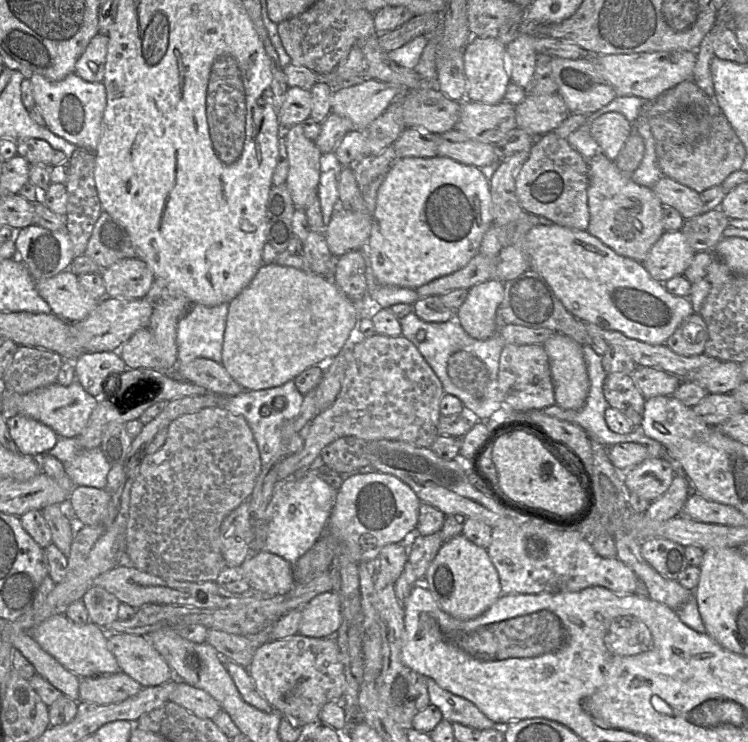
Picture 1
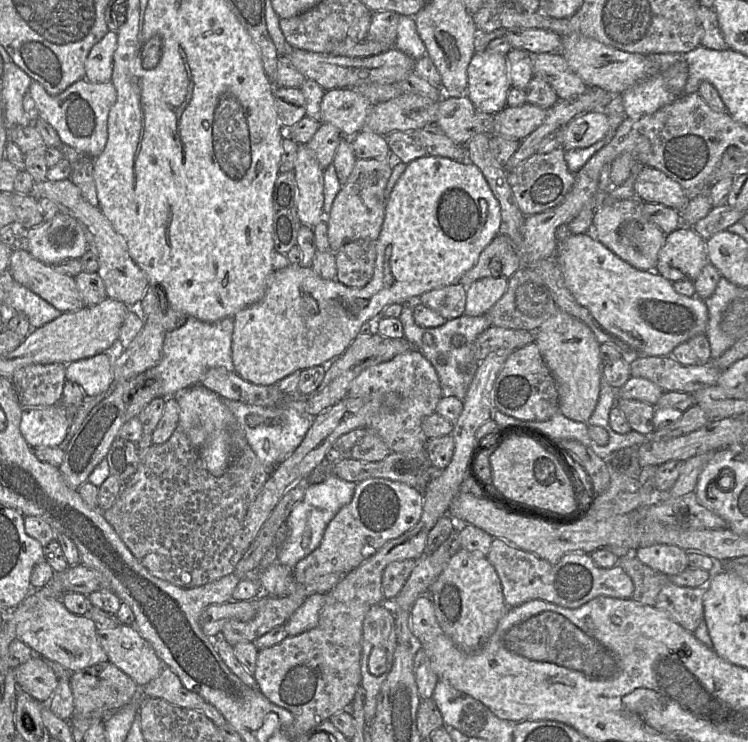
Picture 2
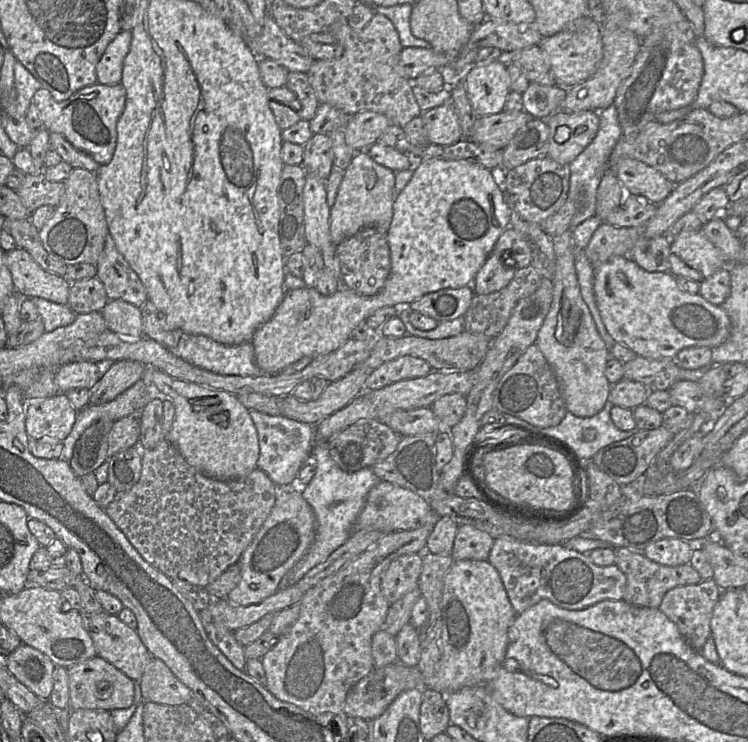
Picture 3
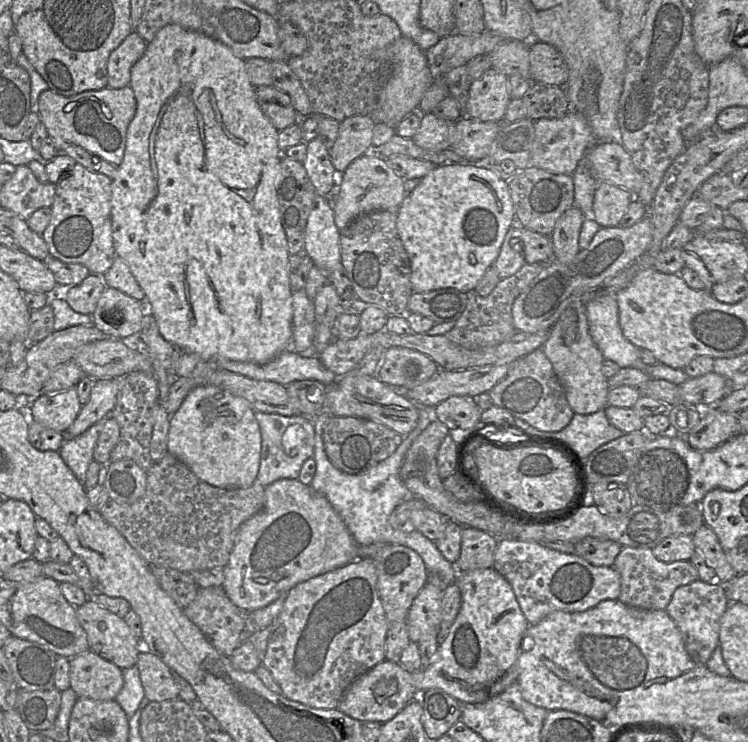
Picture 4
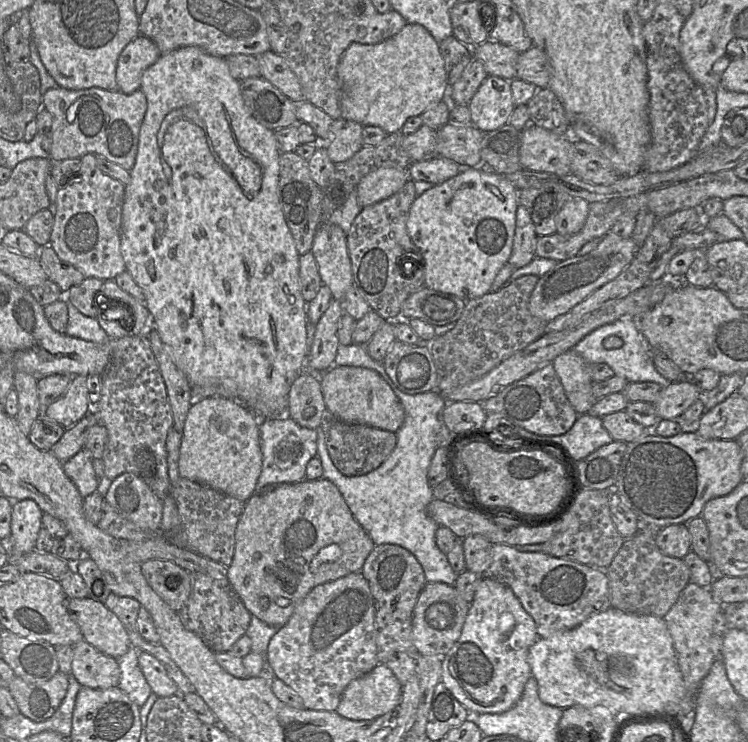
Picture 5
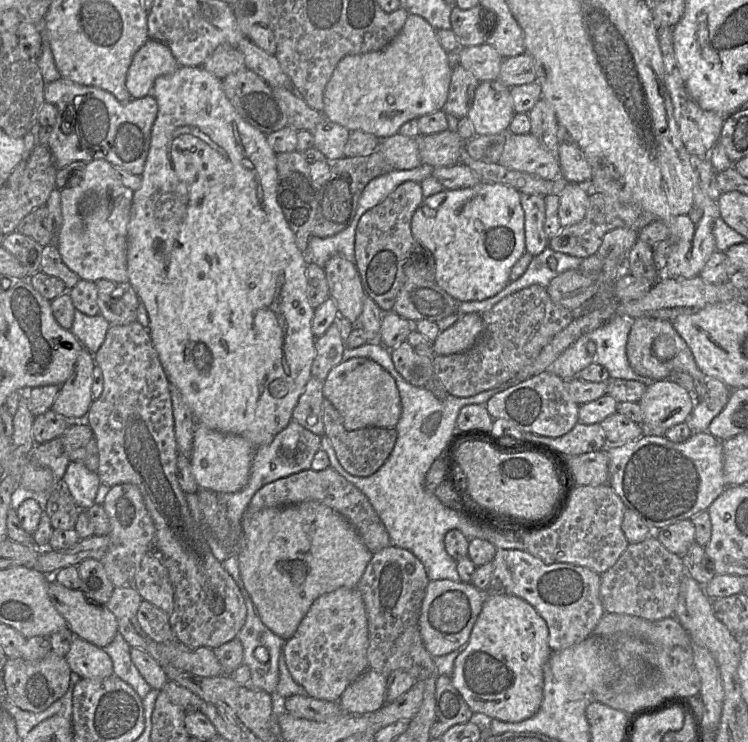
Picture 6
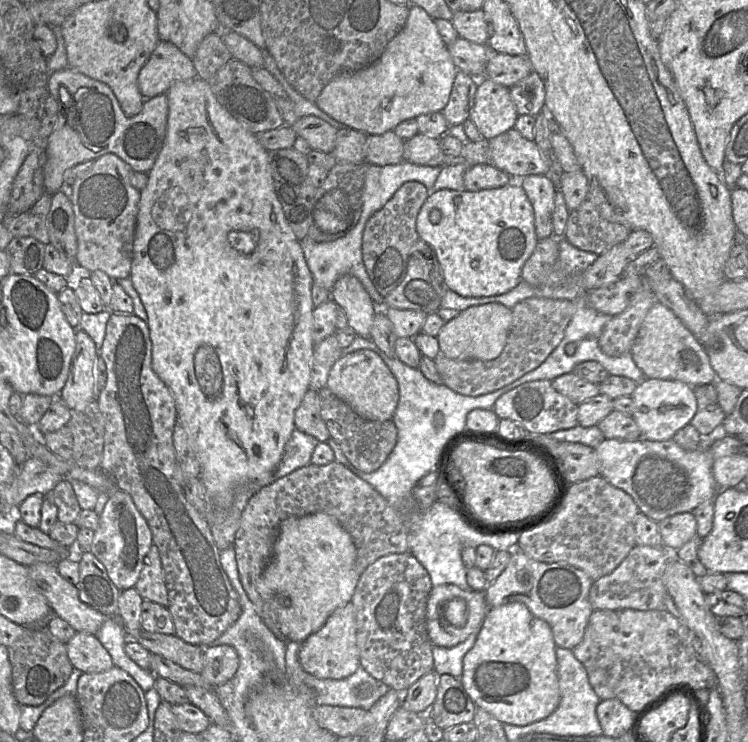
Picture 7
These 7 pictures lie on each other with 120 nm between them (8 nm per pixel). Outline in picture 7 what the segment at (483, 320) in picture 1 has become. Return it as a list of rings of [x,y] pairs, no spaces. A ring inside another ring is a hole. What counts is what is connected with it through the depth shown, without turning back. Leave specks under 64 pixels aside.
[[[546,174],[528,175],[518,183],[533,207],[537,239],[550,237],[553,234],[554,197],[559,187]]]

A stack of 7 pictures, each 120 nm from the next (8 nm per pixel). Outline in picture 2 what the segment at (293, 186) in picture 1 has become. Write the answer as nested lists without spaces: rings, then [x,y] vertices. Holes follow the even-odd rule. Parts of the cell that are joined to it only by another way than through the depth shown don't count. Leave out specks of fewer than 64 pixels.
[[[299,144],[293,168],[298,187],[297,213],[302,224],[311,229],[325,219],[323,212],[323,169],[308,150]]]

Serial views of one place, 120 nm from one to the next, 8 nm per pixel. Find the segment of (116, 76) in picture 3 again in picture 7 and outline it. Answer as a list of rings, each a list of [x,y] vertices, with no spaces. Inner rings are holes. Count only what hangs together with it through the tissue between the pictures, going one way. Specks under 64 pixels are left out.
[[[160,41],[141,68],[137,84],[145,98],[152,98],[166,94],[175,82],[196,77],[197,72],[192,59],[174,44]]]

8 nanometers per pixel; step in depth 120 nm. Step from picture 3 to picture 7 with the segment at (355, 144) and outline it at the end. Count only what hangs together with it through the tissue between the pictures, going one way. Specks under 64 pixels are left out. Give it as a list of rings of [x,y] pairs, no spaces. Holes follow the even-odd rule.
[[[307,115],[299,118],[291,127],[297,136],[308,142],[311,149],[324,153],[333,151],[338,129],[323,119]]]

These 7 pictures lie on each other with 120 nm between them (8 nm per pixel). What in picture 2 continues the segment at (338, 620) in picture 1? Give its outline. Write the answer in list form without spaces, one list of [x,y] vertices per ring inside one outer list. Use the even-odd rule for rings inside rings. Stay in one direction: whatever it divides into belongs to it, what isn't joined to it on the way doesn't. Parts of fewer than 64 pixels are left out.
[[[312,594],[283,624],[288,636],[295,636],[311,630],[318,625],[321,610],[325,603],[325,594]]]

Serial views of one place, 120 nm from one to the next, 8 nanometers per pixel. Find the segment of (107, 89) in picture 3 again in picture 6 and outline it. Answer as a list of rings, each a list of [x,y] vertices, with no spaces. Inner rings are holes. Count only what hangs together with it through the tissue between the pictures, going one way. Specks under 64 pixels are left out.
[[[60,77],[45,85],[44,99],[57,108],[47,146],[58,169],[76,161],[88,163],[102,159],[132,174],[143,173],[150,149],[152,126],[158,113],[158,104],[152,95],[122,103],[103,89]]]

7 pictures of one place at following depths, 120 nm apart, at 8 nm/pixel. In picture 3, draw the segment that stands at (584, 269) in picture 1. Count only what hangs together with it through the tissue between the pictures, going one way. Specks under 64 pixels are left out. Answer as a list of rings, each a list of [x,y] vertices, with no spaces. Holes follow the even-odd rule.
[[[612,257],[605,263],[594,268],[594,294],[601,319],[608,333],[613,337],[615,342],[627,346],[638,356],[649,359],[675,359],[678,352],[684,348],[704,346],[712,349],[717,347],[728,338],[730,333],[730,319],[722,307],[708,302],[699,293],[690,294],[682,291],[677,285],[676,277],[670,272],[648,272],[626,257]]]

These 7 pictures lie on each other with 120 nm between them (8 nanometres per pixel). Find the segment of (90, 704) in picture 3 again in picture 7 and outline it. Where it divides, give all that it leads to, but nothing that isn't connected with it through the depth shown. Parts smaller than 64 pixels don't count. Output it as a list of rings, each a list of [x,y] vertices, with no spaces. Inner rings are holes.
[[[76,632],[66,647],[72,666],[82,673],[105,672],[114,666],[110,654],[94,634]]]

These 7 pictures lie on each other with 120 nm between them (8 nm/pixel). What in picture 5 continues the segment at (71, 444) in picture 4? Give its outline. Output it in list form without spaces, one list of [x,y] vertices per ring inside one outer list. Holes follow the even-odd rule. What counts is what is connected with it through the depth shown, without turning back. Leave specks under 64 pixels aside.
[[[83,448],[62,466],[83,499],[96,491],[98,487],[98,479],[92,466],[93,459],[91,453]]]

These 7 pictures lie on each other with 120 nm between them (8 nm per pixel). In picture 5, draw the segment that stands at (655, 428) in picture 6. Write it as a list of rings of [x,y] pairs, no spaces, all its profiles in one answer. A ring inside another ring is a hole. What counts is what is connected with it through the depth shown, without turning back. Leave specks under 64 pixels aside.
[[[690,377],[662,387],[658,399],[653,403],[658,419],[678,418],[702,393]]]

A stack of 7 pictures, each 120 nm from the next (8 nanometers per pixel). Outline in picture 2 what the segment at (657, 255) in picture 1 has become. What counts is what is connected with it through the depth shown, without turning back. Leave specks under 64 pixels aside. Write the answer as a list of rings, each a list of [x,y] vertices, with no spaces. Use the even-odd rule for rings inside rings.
[[[681,225],[666,234],[655,271],[667,280],[695,281],[708,263],[706,241],[692,228]]]

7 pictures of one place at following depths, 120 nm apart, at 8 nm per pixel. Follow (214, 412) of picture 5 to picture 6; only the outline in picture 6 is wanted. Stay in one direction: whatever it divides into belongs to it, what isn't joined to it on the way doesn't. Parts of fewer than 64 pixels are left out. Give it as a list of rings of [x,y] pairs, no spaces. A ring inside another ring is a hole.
[[[196,423],[190,463],[197,484],[218,494],[240,491],[248,483],[255,450],[242,436],[221,433]]]

